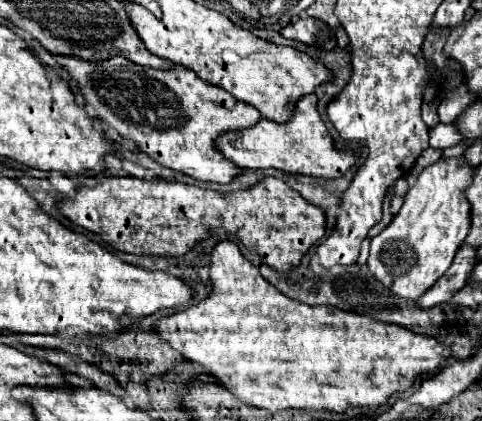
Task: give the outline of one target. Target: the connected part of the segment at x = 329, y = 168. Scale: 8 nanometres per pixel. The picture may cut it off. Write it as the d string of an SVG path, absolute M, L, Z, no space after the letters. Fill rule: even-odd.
M315 94L299 98L291 120L285 124L261 118L251 130L239 130L239 134L223 134L223 138L219 138L219 150L223 150L223 154L227 154L227 158L231 158L231 162L235 162L239 168L277 168L293 174L309 174L321 178L343 176L355 162L351 152L337 152L333 148L331 136L317 112Z

